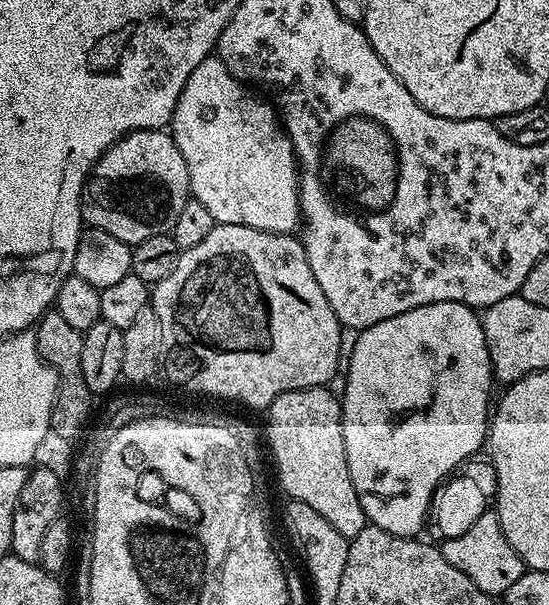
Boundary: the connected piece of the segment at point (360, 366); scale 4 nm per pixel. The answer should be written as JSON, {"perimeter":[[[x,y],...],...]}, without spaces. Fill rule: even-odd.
{"perimeter":[[[459,302],[424,304],[420,308],[412,308],[412,312],[400,312],[400,316],[380,320],[380,324],[372,324],[359,333],[356,348],[352,352],[352,360],[348,364],[346,390],[340,395],[340,401],[342,427],[344,428],[344,452],[348,456],[348,472],[352,472],[352,484],[356,488],[356,496],[360,496],[360,504],[364,508],[369,525],[384,528],[384,532],[392,532],[401,538],[413,538],[423,533],[422,525],[427,525],[430,513],[430,499],[434,497],[438,485],[451,477],[467,461],[465,458],[469,454],[476,453],[481,446],[483,449],[484,443],[487,441],[488,423],[492,417],[490,393],[494,389],[496,389],[494,369],[488,352],[488,344],[484,340],[482,319],[479,311],[473,306],[465,306]]]}

